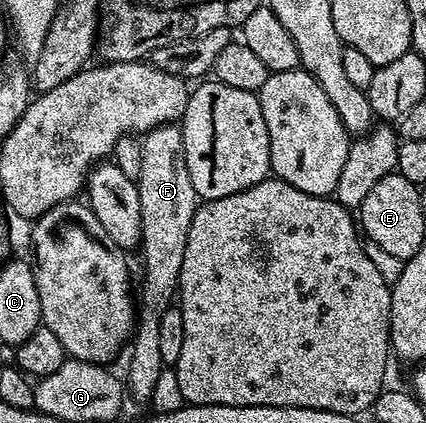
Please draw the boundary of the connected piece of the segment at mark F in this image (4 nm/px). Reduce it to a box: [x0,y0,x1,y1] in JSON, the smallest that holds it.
[127,125,199,400]

